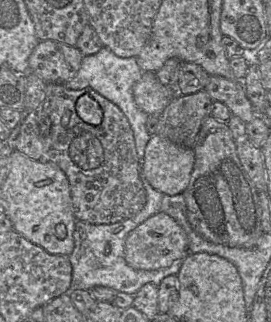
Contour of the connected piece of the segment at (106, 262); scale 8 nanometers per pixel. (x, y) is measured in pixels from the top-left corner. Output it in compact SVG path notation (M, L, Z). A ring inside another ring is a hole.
M144 173L139 178L146 191L147 201L144 208L134 217L112 224L90 224L76 221L74 229L74 249L68 256L72 266L72 281L70 290L90 290L103 286L115 291L135 295L140 288L148 283L159 286L161 281L170 275L177 275L183 260L176 260L170 267L159 270L136 270L131 268L124 258L124 245L128 234L146 219L161 211L163 193L154 189L147 181ZM110 246L110 252L105 253L105 247Z

